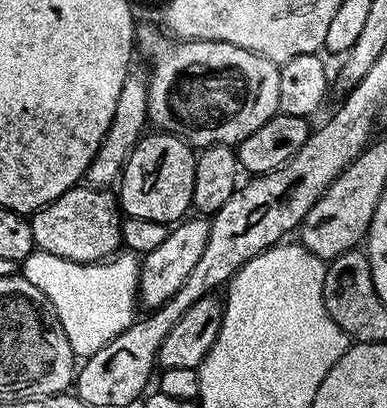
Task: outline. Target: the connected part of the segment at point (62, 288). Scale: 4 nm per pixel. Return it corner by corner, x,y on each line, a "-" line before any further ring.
33,251
22,263
22,276
30,283
34,283
34,287
38,287
38,291
42,291
42,295
46,295
51,301
62,323
62,331
68,333
68,342
73,354
83,359
94,355
94,351
98,351
106,343
110,343
110,339
122,335
122,331
132,326
137,316
136,309
138,310
137,286
140,283
140,262
141,258
137,254
127,251
117,252
107,261
96,261
92,266
77,261
67,261
58,255

